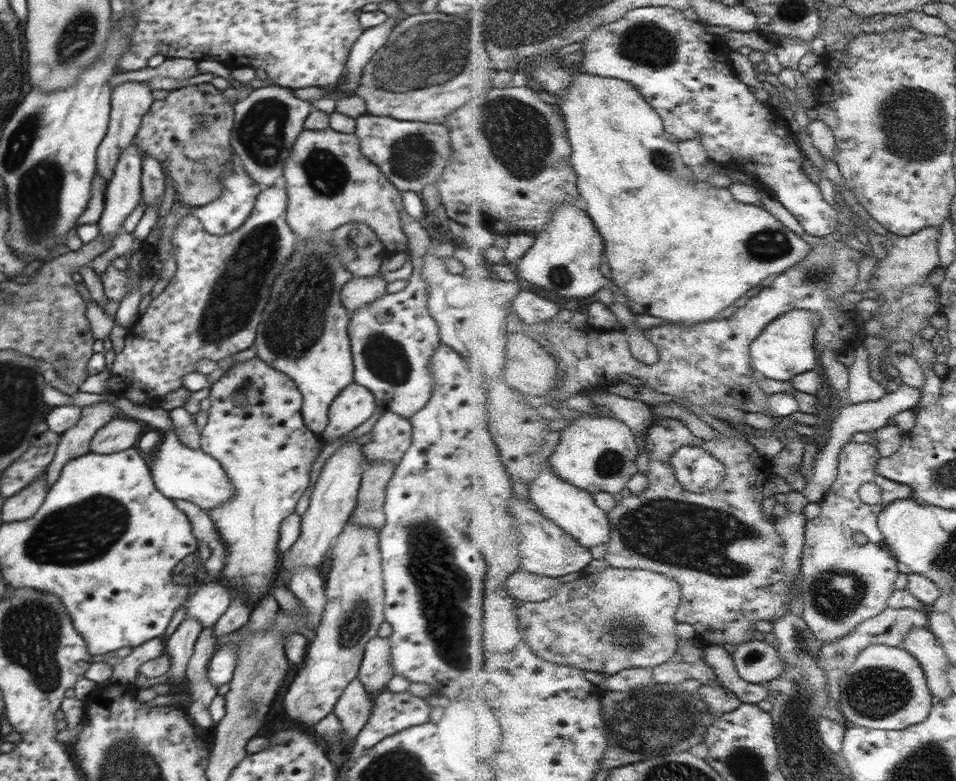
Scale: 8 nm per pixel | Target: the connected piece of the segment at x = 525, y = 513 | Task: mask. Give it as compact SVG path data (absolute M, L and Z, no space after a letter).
M514 492L514 515L518 517L520 527L520 553L522 553L522 567L530 572L551 577L566 576L574 572L582 571L594 560L593 549L582 544L577 537L572 536L560 524L550 520L546 514L541 512L529 498L525 502Z

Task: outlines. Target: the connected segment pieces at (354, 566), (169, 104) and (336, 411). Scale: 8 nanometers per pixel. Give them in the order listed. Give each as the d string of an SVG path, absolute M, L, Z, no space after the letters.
M346 523L332 544L332 566L325 581L326 604L316 637L308 646L309 657L284 694L284 710L292 722L314 726L328 714L342 691L356 679L365 646L377 636L384 618L384 576L379 548L379 529Z
M201 83L170 91L166 98L154 101L142 117L134 141L142 157L152 156L162 164L164 174L174 184L175 202L196 208L222 194L220 176L230 168L226 164L236 155L229 136L234 126L234 106L222 89Z
M352 382L330 404L329 421L320 435L326 444L336 442L360 424L364 424L379 410L370 390Z

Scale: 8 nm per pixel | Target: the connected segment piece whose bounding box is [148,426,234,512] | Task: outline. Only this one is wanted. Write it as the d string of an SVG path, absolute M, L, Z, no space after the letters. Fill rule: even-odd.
M174 426L162 435L161 442L148 456L148 465L156 488L168 498L186 500L210 512L212 508L217 508L234 497L234 486L218 460L202 449L182 444Z

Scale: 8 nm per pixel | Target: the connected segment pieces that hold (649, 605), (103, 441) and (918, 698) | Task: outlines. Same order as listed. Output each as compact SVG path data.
M608 566L600 573L586 574L564 583L558 588L558 594L550 600L521 603L518 614L521 616L522 632L542 658L610 676L627 668L652 668L673 660L680 648L681 638L676 632L676 626L682 599L682 584L670 575L640 567L631 569Z
M115 417L96 432L90 441L90 453L110 454L137 446L144 427L145 423L136 418Z
M886 644L870 646L842 679L843 695L839 710L849 721L861 727L907 730L928 719L932 694L926 686L922 665L908 649Z

